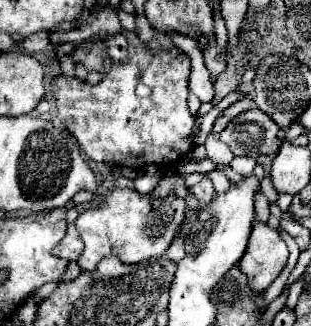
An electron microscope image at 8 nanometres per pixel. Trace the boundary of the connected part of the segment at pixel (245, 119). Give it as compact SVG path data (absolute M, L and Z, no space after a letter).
M249 110L233 118L221 132L221 140L235 156L257 158L259 154L275 154L281 146L277 142L279 126L261 110Z

